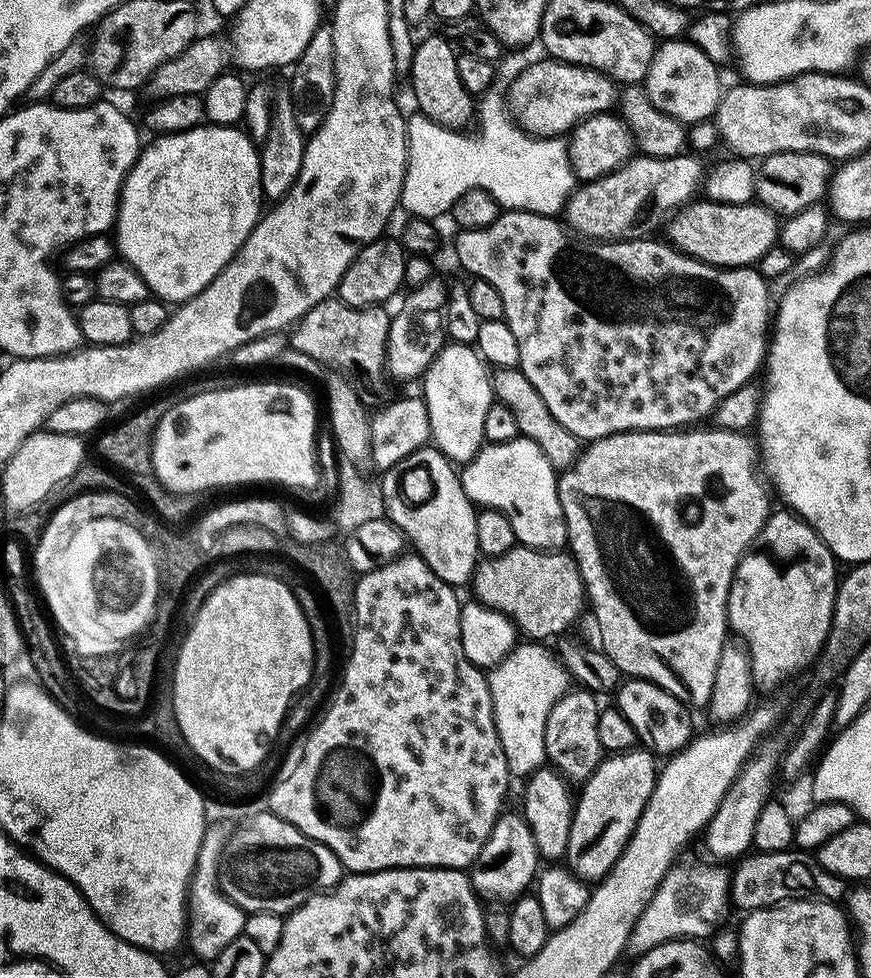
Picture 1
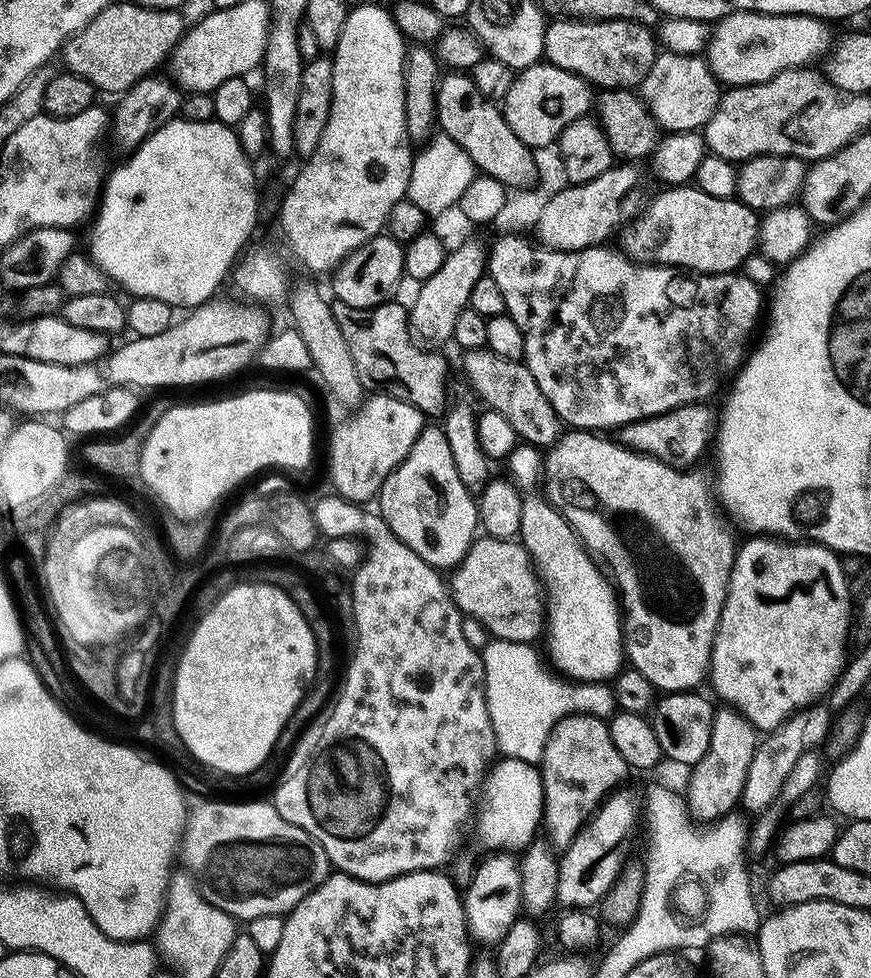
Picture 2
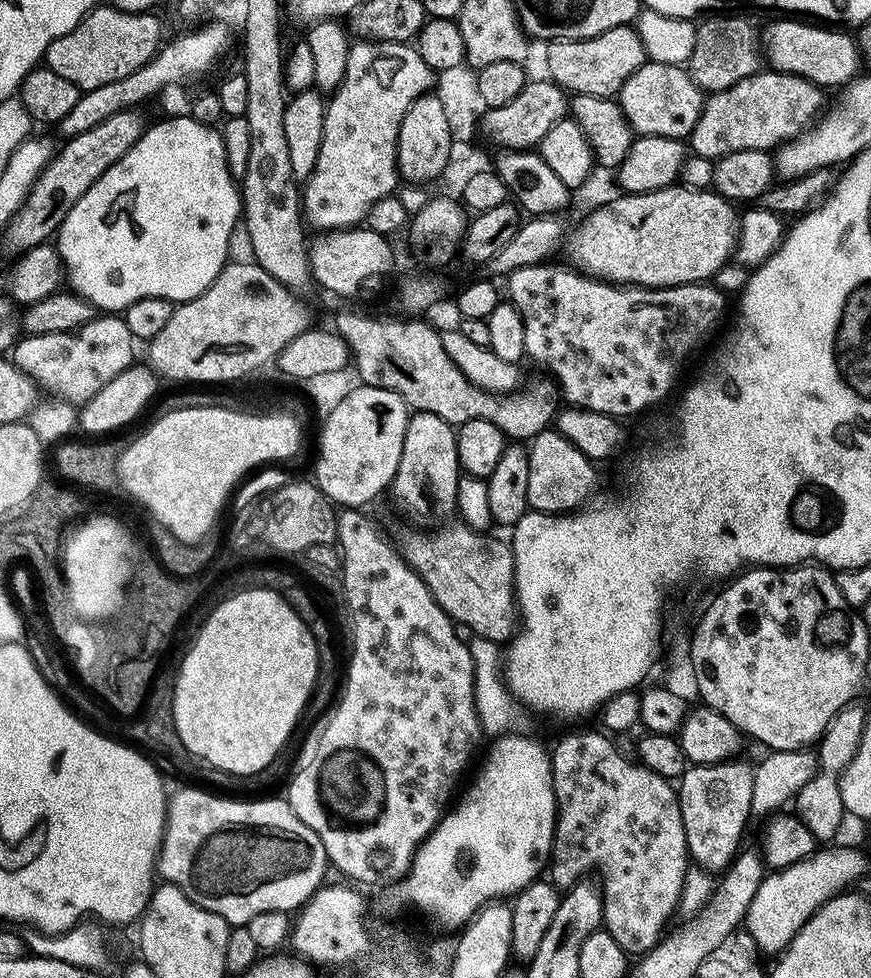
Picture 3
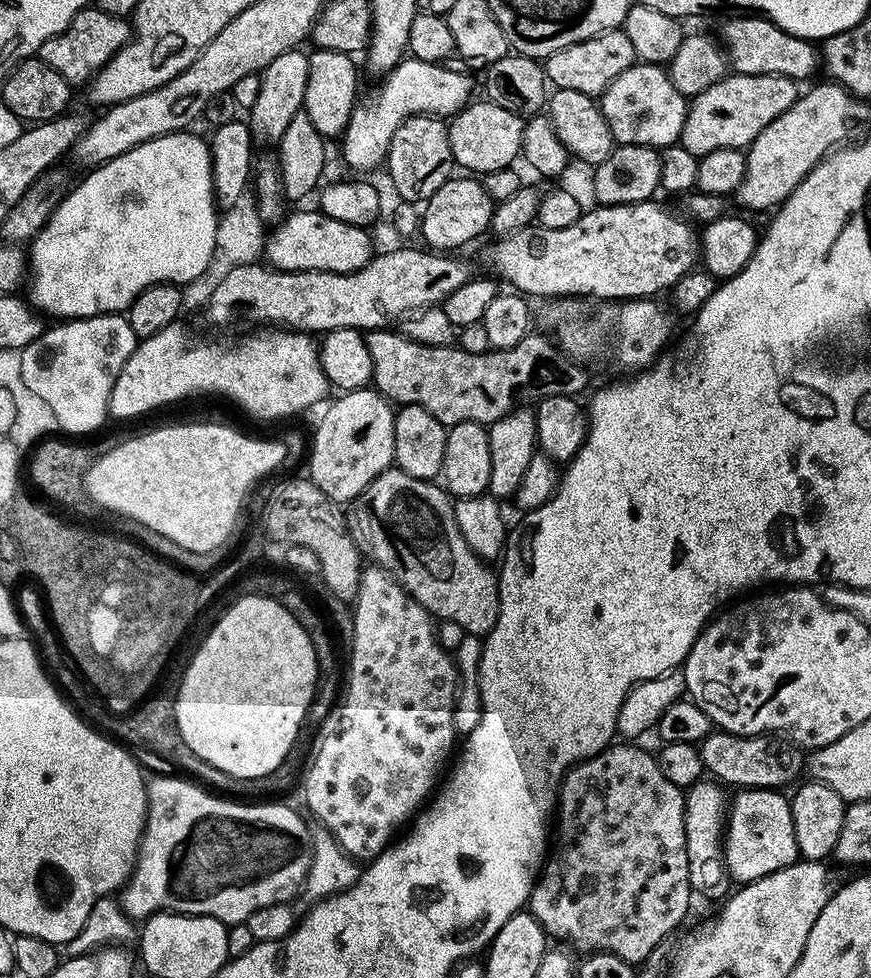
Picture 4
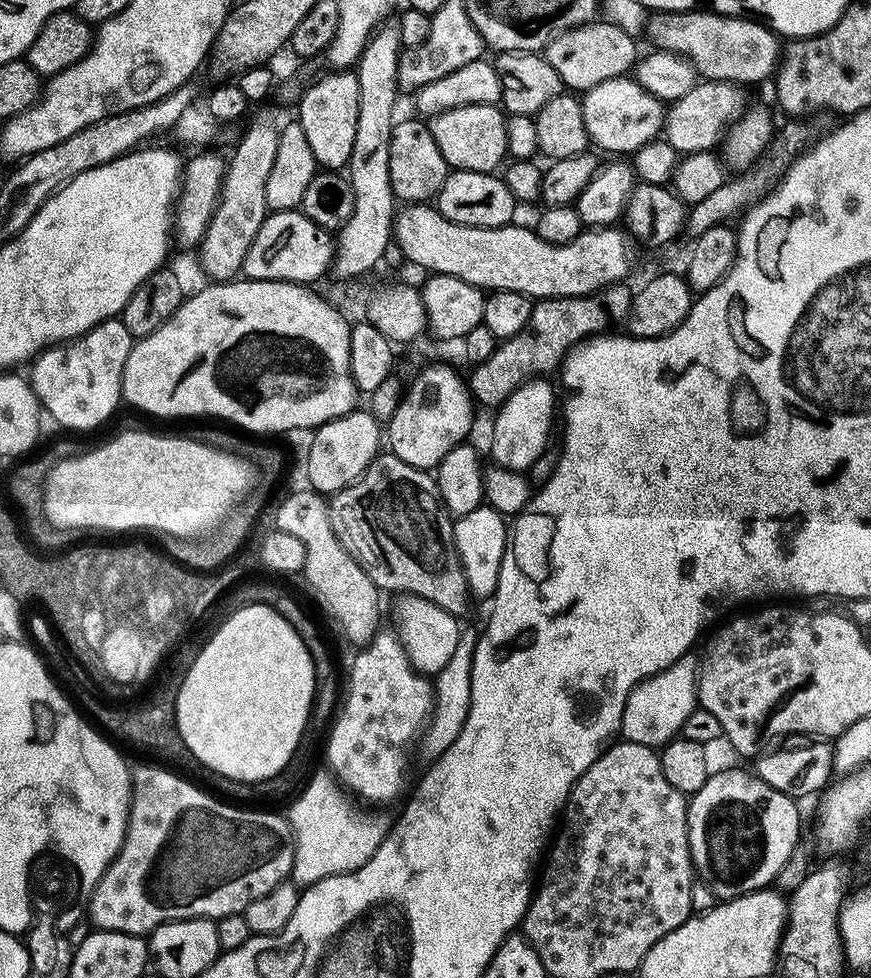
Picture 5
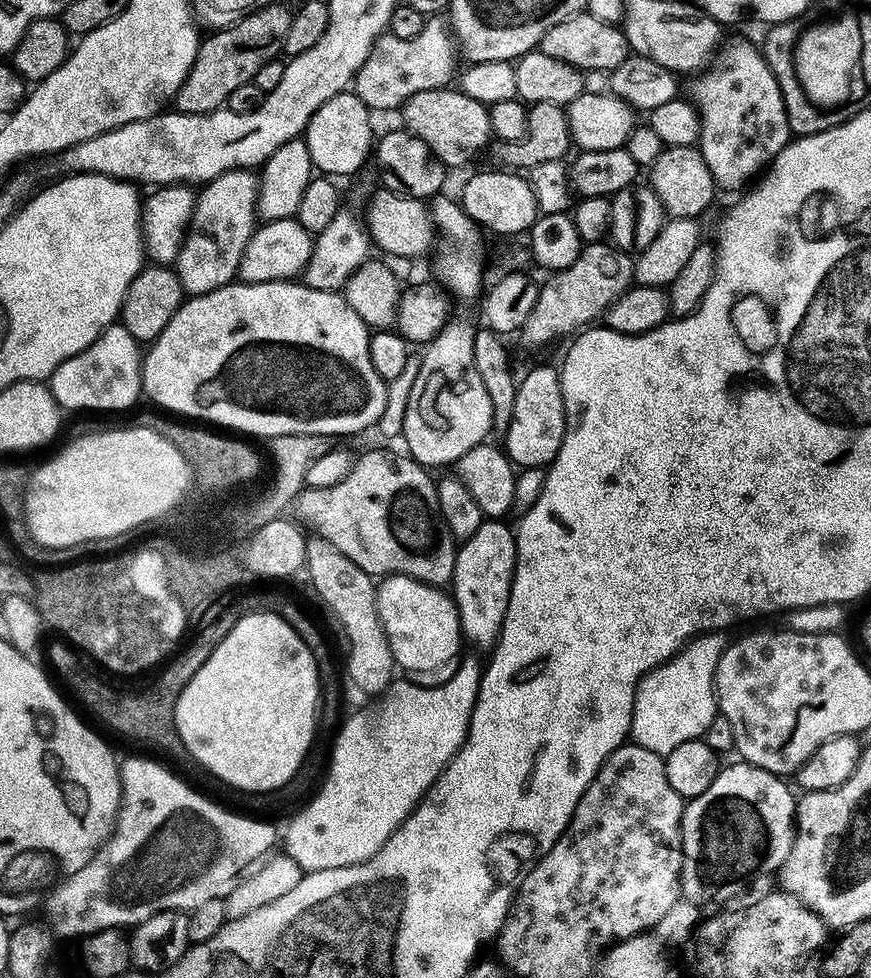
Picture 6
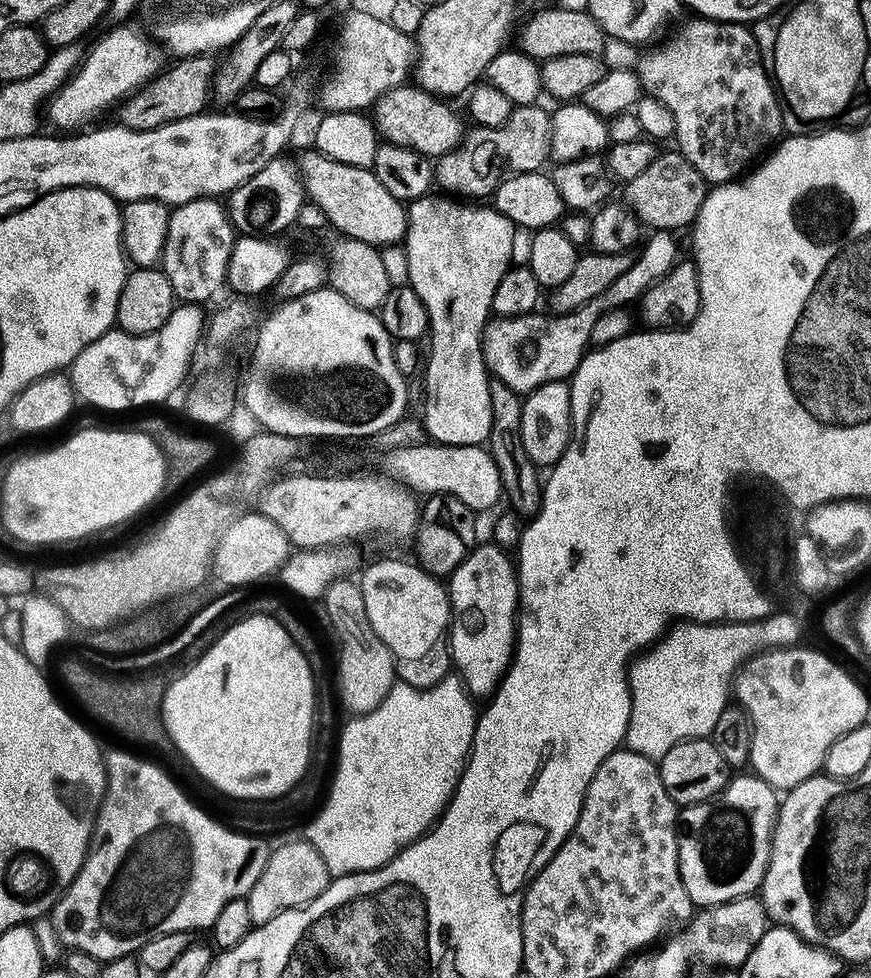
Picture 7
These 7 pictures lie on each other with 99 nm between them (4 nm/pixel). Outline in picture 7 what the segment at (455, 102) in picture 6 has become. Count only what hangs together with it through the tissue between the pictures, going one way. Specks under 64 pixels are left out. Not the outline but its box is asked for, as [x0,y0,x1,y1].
[370,82,466,158]

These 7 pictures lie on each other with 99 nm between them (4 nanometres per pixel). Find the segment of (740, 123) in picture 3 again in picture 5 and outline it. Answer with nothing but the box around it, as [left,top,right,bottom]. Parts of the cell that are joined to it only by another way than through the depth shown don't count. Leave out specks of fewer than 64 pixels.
[662,80,744,154]

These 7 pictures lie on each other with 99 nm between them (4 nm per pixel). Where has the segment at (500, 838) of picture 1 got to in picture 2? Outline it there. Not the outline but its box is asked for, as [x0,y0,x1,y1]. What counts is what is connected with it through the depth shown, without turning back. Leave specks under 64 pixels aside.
[462,850,522,946]

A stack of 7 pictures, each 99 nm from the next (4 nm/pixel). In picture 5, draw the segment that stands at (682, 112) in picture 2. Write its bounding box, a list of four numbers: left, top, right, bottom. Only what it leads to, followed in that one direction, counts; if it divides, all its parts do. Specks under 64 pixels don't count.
[580,75,665,154]

